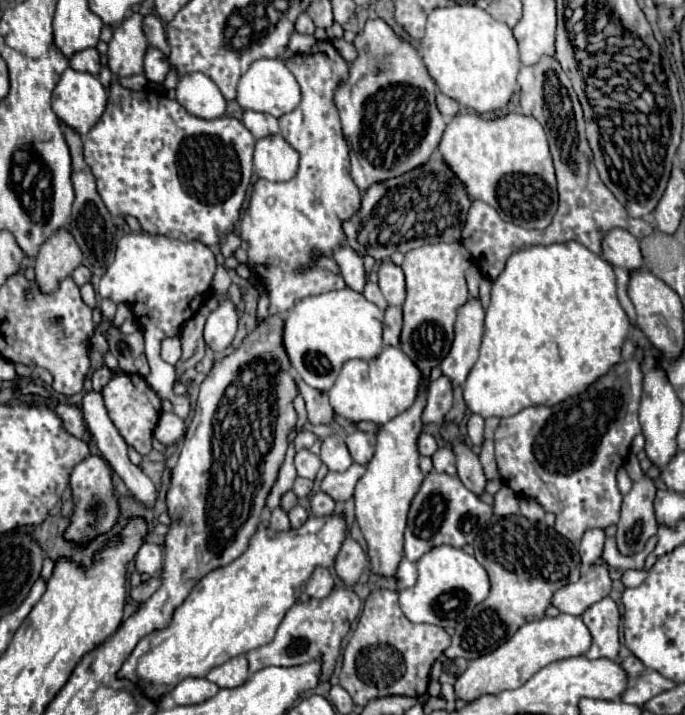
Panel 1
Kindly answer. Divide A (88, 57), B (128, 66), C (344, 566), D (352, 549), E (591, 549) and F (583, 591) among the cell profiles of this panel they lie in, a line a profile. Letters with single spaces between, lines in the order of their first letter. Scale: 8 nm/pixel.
A
B
C D
E
F

